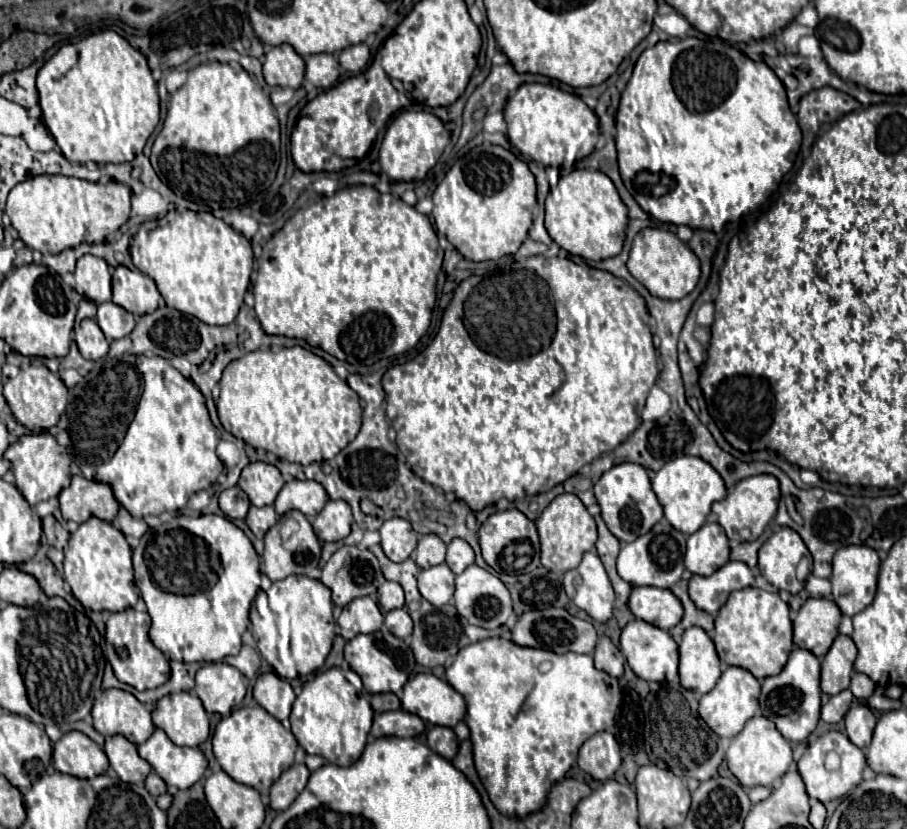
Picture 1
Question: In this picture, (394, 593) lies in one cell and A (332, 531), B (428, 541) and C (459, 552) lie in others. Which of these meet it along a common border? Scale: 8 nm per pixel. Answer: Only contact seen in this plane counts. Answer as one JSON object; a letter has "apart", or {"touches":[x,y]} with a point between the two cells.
{"A":"apart","B":"apart","C":"apart"}

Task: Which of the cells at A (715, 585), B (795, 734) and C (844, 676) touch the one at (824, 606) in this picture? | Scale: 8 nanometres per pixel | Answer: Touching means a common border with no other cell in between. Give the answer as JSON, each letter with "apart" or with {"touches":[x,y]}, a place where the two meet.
{"A":"apart","B":{"touches":[808,651]},"C":{"touches":[828,648]}}

